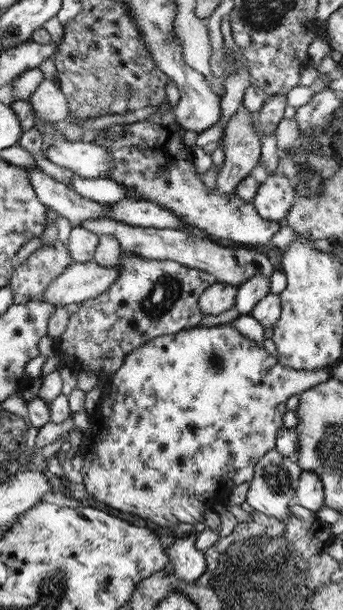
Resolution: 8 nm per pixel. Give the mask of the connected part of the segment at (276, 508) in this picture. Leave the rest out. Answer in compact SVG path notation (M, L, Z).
M270 450L258 462L254 470L254 476L249 481L250 489L246 495L246 502L252 506L253 510L262 512L265 516L276 518L276 520L286 520L292 515L288 507L295 500L295 492L299 486L302 472L296 458L282 455L276 450Z

